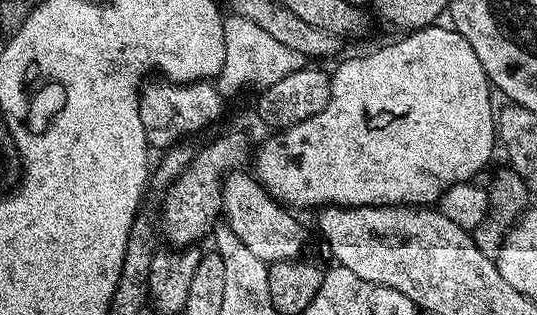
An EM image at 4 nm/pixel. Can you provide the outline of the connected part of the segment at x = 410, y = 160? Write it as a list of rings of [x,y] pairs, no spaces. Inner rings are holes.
[[[433,23],[427,29],[418,29],[409,32],[401,41],[393,45],[384,45],[373,53],[364,53],[361,57],[348,57],[335,70],[331,70],[330,99],[322,111],[294,123],[288,129],[273,132],[261,143],[260,149],[255,150],[254,176],[269,193],[288,207],[299,207],[311,210],[313,207],[327,207],[339,205],[406,205],[409,207],[428,207],[439,202],[451,185],[463,181],[472,181],[475,173],[484,169],[484,164],[492,157],[492,152],[498,149],[498,134],[496,131],[497,114],[492,113],[492,93],[486,71],[482,71],[482,63],[478,63],[478,55],[474,55],[474,47],[462,39],[462,35],[451,27]]]

